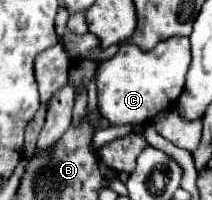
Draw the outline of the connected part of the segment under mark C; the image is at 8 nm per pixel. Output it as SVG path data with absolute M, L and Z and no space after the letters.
M172 37L158 43L152 51L144 53L134 43L122 43L118 53L98 63L96 89L98 109L112 125L138 125L154 119L160 111L172 109L184 89L186 71L190 65L188 37Z

